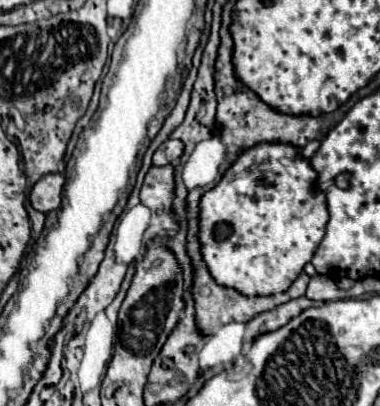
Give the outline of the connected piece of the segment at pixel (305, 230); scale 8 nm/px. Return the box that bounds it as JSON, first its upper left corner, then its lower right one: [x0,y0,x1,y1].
[197,144,329,296]

